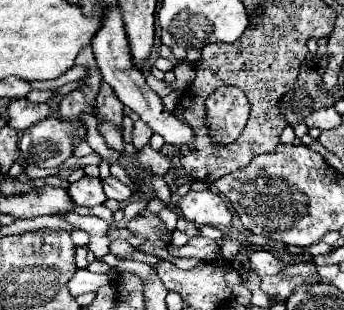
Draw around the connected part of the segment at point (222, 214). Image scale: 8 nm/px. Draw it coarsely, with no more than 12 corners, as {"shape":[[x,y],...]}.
{"shape":[[211,189],[189,191],[181,215],[195,225],[227,229],[231,211]]}

